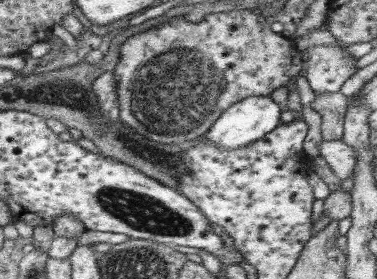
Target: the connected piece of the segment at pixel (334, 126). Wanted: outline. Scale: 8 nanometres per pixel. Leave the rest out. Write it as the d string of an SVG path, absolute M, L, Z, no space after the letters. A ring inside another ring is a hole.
M341 92L316 95L311 107L321 114L321 135L325 142L340 140L344 134L346 97Z

